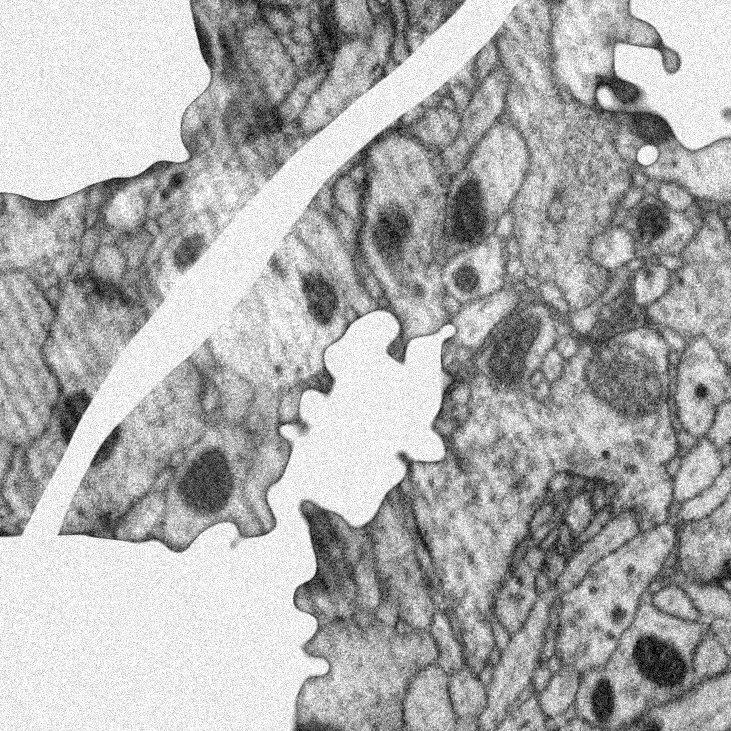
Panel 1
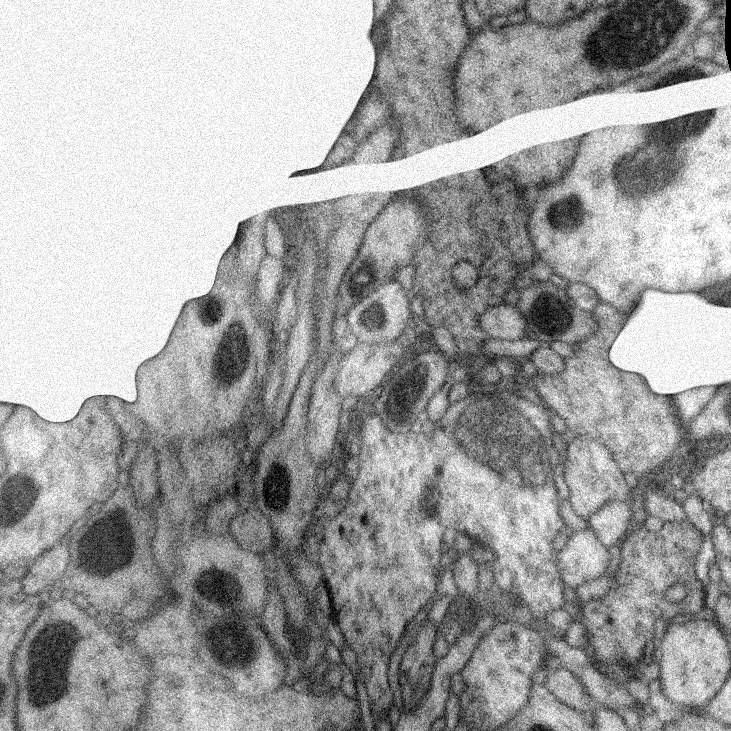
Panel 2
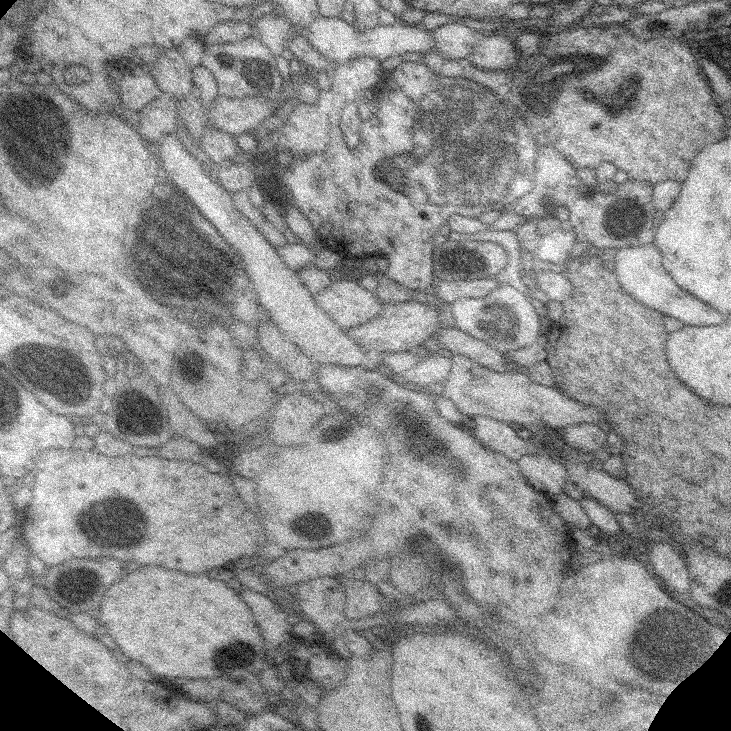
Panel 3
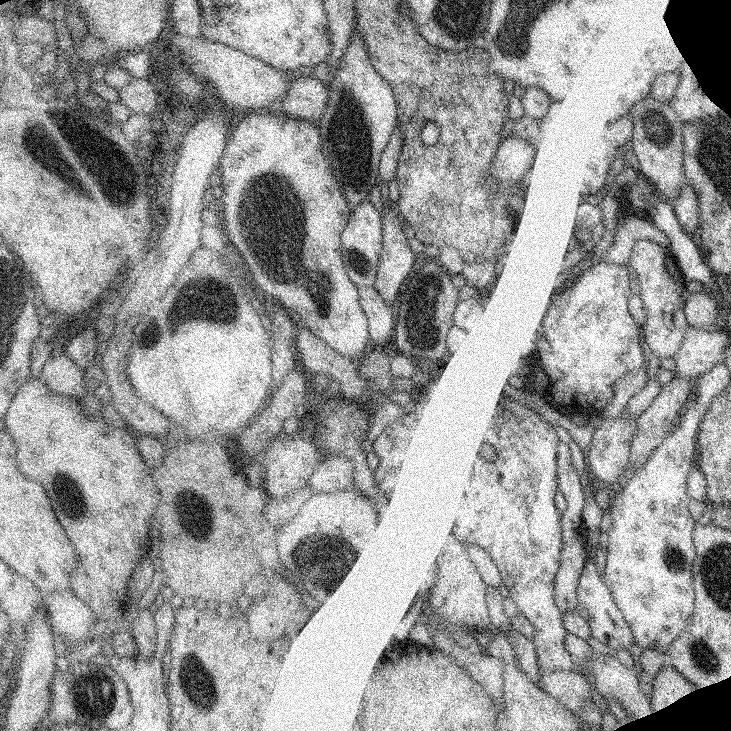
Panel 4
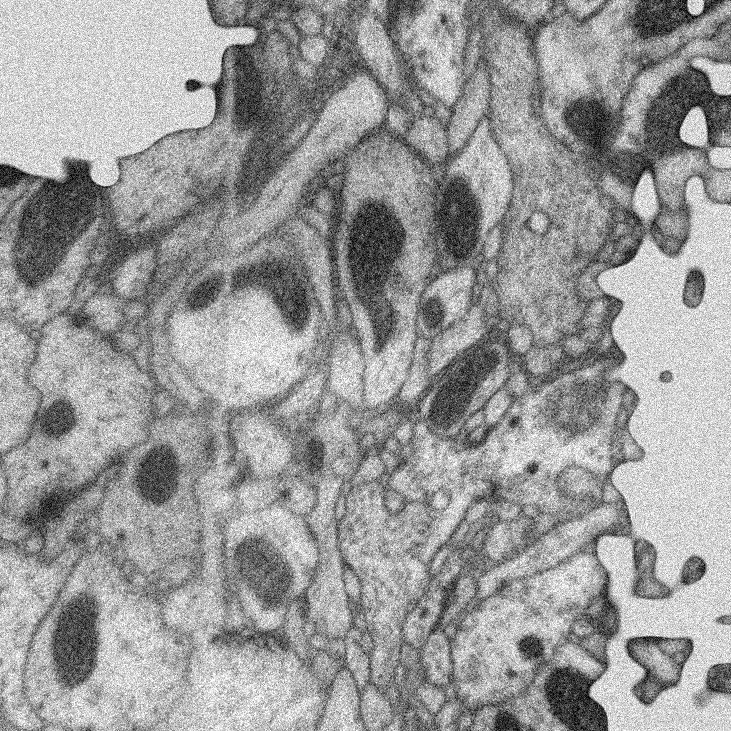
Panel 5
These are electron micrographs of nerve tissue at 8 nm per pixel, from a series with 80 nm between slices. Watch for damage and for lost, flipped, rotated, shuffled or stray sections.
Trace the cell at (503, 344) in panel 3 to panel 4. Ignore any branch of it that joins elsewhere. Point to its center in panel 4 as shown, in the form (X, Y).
(363, 244)

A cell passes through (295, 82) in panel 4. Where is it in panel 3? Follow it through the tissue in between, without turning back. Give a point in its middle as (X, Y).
(588, 436)

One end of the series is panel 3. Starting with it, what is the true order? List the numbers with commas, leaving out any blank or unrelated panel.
3, 2, 1, 5, 4

